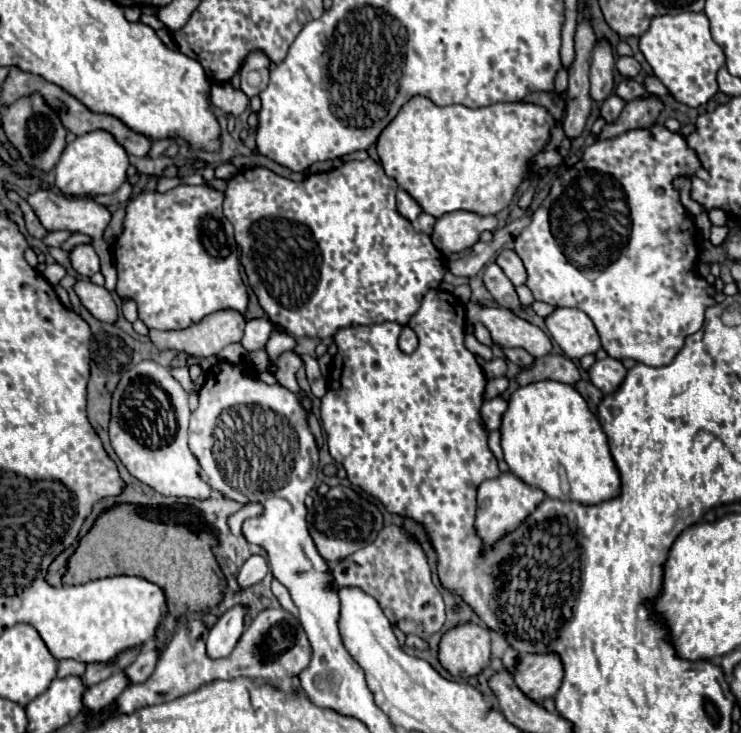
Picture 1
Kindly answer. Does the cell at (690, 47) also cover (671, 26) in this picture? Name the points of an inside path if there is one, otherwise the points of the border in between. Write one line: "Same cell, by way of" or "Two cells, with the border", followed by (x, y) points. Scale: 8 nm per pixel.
Same cell, by way of (680, 37)

